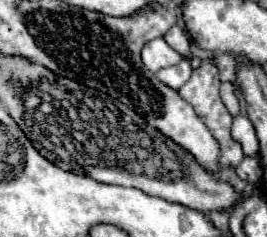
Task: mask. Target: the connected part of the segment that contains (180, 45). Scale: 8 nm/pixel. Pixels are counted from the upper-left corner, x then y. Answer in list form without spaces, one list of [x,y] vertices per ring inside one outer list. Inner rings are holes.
[[[180,25],[170,27],[170,29],[164,33],[164,41],[166,41],[174,51],[178,51],[180,55],[190,55],[190,51],[188,51],[188,47],[190,47],[190,37],[188,37],[188,33],[186,33]]]

